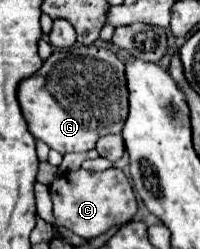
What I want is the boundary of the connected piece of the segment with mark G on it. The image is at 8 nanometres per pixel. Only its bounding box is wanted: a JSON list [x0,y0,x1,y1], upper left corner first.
[18,43,128,155]

